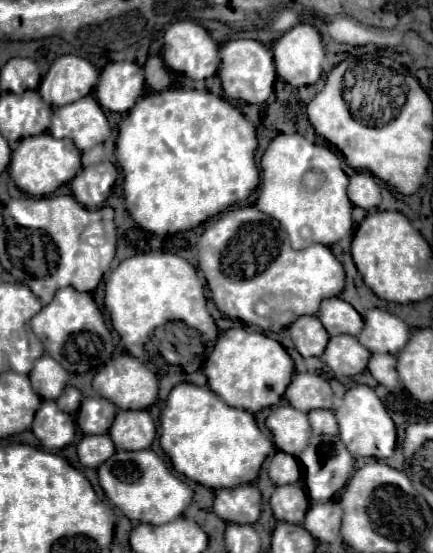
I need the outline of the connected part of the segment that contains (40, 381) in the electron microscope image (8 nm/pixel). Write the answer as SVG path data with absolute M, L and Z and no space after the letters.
M42 355L30 371L30 381L34 391L42 399L58 399L58 395L66 387L68 373L50 355Z

